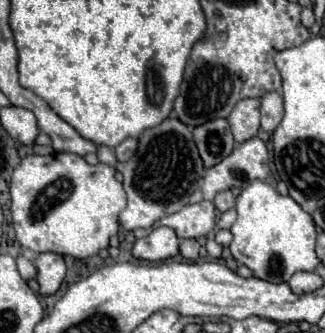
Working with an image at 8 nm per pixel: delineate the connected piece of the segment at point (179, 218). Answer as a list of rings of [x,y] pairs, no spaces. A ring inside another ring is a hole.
[[[200,201],[196,205],[184,205],[180,211],[162,217],[148,229],[136,229],[136,237],[146,237],[152,229],[156,227],[170,227],[176,231],[180,239],[196,239],[208,235],[216,227],[216,217],[214,217],[214,203],[210,201]]]

